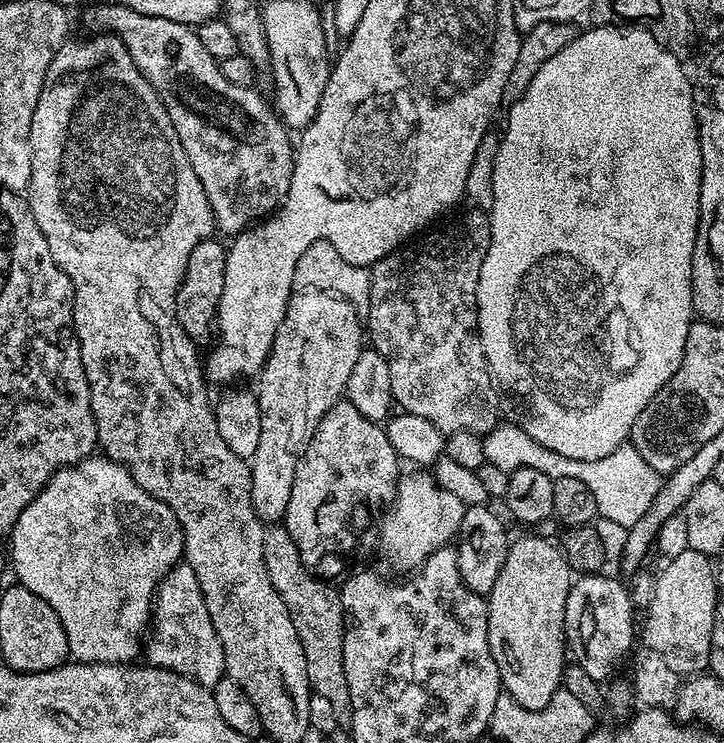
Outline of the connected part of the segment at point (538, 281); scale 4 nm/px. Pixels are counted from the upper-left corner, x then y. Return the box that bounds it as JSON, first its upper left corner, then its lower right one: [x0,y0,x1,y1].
[476,24,702,460]

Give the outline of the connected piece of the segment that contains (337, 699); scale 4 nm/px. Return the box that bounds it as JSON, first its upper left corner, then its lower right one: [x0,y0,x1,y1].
[264,526,351,725]

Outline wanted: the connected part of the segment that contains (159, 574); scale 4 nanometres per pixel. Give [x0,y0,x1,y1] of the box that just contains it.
[10,454,184,664]

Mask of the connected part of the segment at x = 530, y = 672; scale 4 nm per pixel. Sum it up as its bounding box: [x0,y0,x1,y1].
[486,536,573,710]

